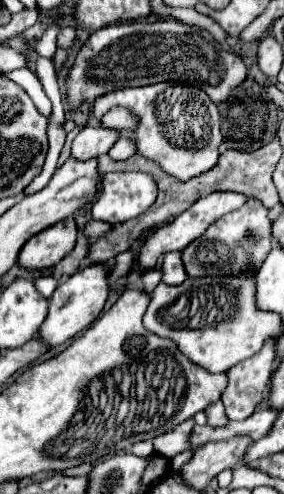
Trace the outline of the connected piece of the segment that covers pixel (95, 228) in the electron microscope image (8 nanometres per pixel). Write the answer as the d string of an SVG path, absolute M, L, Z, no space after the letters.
M88 220L88 222L84 224L82 232L84 232L84 236L86 236L88 240L96 240L100 234L108 232L110 228L112 228L112 226L106 224L106 222L100 222L100 220Z

